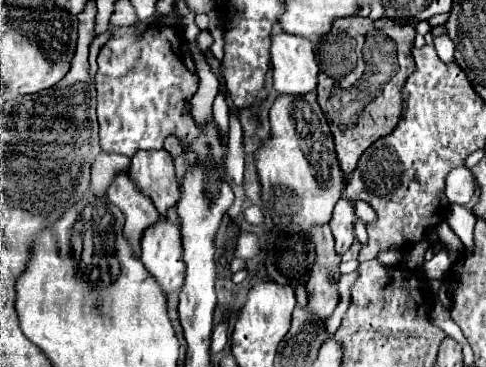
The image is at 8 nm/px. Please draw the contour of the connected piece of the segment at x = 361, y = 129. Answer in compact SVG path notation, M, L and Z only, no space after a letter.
M348 17L348 19L336 19L330 33L322 39L318 49L318 103L328 119L330 131L334 135L336 143L336 155L342 165L342 173L348 177L360 155L380 137L390 133L394 125L400 121L402 111L402 87L408 79L408 75L414 71L414 35L416 27L408 23L396 23L390 17L380 17L376 21L362 19L362 17Z

